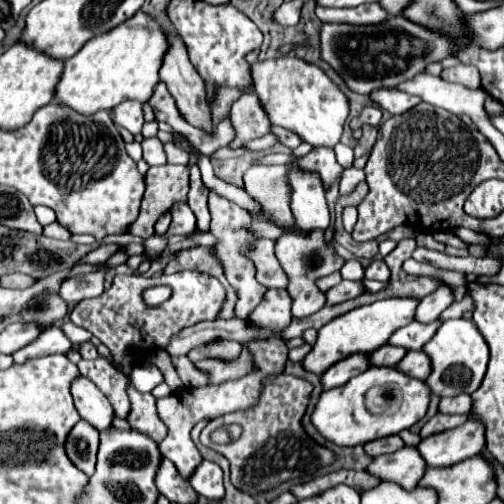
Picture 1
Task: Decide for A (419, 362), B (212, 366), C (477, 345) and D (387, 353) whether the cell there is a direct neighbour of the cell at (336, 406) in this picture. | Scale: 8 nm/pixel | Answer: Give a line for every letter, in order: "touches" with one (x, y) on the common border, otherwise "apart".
A: touches (408, 374)
B: apart
C: touches (427, 386)
D: touches (383, 366)

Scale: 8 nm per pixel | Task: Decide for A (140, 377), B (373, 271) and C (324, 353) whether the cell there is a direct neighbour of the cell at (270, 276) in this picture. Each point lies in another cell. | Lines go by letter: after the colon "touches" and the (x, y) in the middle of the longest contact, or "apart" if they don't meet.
A: apart
B: apart
C: apart

